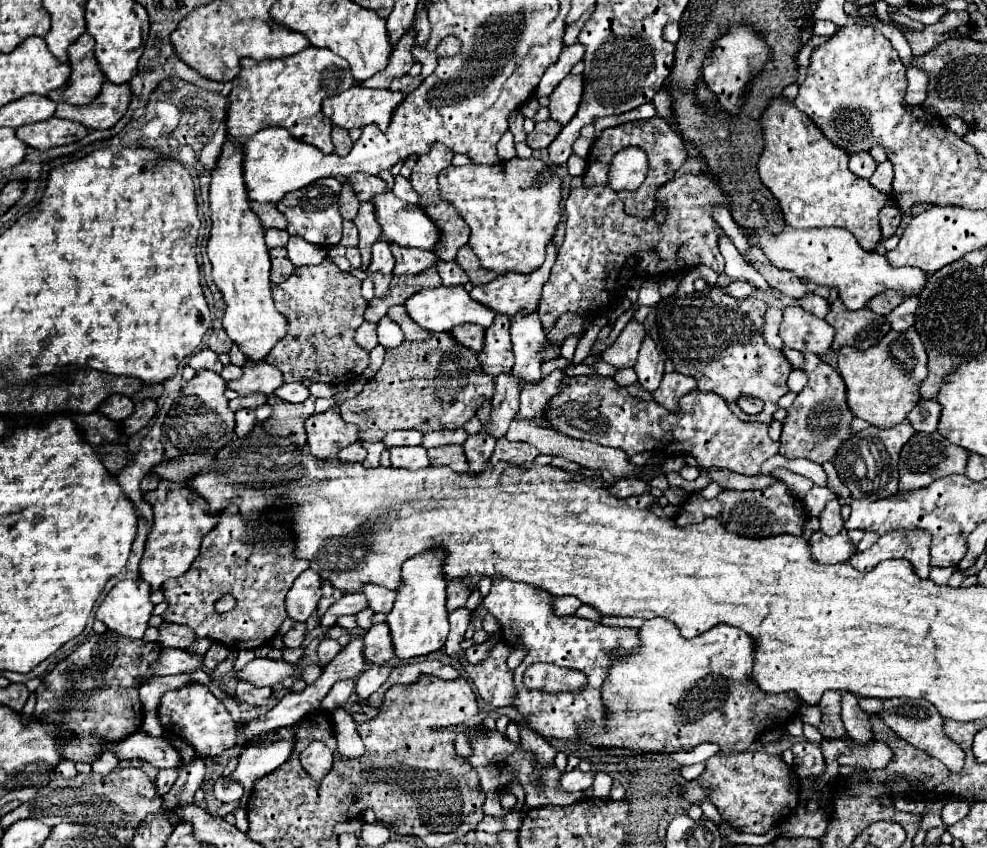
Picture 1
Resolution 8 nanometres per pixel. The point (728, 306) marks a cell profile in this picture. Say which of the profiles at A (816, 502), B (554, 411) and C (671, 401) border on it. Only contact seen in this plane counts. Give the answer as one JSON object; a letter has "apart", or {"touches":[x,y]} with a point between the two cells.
{"A":"apart","B":{"touches":[730,408]},"C":{"touches":[688,375]}}

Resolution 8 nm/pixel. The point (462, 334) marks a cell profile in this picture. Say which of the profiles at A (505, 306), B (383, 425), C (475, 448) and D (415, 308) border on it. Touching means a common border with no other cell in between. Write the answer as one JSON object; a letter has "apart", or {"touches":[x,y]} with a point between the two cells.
{"A":"apart","B":{"touches":[456,339]},"C":"apart","D":{"touches":[468,322]}}

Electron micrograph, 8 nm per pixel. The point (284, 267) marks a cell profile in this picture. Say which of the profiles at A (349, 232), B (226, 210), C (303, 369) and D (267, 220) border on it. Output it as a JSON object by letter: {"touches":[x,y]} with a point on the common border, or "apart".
{"A":"apart","B":{"touches":[270,267]},"C":{"touches":[286,278]},"D":"apart"}

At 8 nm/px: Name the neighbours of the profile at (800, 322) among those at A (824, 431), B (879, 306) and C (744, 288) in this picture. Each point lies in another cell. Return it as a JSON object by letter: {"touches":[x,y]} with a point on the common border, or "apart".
{"A":{"touches":[811,353]},"B":"apart","C":"apart"}

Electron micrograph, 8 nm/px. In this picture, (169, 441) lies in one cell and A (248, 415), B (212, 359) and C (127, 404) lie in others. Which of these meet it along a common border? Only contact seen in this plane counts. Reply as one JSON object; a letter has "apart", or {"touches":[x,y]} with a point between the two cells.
{"A":{"touches":[234,424]},"B":{"touches":[211,370]},"C":"apart"}

